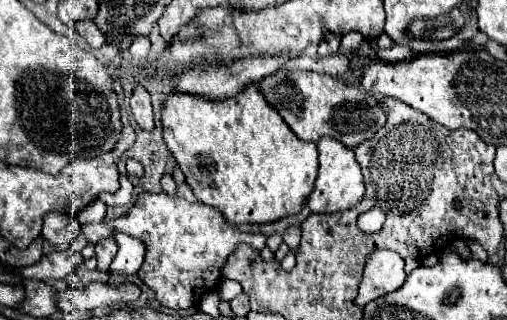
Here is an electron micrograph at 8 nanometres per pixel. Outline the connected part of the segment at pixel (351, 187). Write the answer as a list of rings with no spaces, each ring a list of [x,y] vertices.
[[[322,137],[316,145],[318,145],[318,153],[320,153],[320,169],[318,169],[316,187],[310,193],[306,207],[312,213],[338,213],[338,211],[356,207],[364,197],[364,181],[362,181],[360,165],[356,163],[354,151],[330,137]]]

